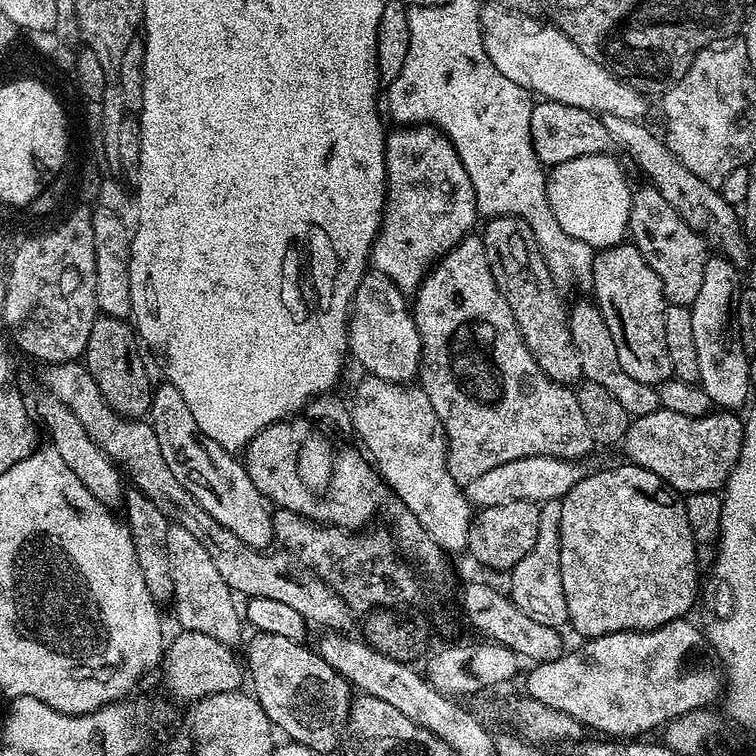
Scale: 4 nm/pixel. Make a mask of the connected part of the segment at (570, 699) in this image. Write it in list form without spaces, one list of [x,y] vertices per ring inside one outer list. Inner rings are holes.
[[[685,618],[675,620],[674,622],[666,622],[666,626],[658,626],[649,632],[615,632],[614,634],[606,634],[605,636],[594,636],[583,641],[581,648],[565,651],[562,656],[555,658],[554,661],[542,661],[533,663],[528,672],[528,692],[527,695],[533,700],[542,702],[544,706],[550,706],[554,710],[562,710],[562,714],[570,714],[570,718],[574,718],[585,729],[594,731],[596,734],[603,734],[608,738],[640,738],[643,732],[650,732],[654,728],[656,730],[663,729],[665,724],[670,723],[674,718],[685,716],[687,712],[696,712],[699,708],[711,709],[712,703],[719,701],[722,696],[722,676],[719,671],[716,672],[712,668],[687,668],[684,663],[688,660],[688,655],[699,646],[700,640],[702,644],[702,632],[699,627],[696,628],[691,624],[691,619]]]

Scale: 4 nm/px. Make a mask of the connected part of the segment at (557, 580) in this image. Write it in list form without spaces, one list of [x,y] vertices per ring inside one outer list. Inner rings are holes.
[[[548,500],[540,505],[538,514],[538,542],[530,546],[530,554],[510,569],[511,597],[517,608],[527,617],[545,626],[563,629],[568,624],[566,594],[562,594],[562,550],[560,549],[560,527],[562,506],[559,500]]]

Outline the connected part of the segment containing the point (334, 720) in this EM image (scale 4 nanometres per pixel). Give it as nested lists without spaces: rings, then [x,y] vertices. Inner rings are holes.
[[[253,631],[247,637],[248,660],[246,656],[246,672],[250,677],[250,688],[257,702],[266,712],[272,723],[273,729],[285,732],[287,739],[294,744],[301,744],[317,754],[332,752],[340,744],[340,739],[345,739],[348,726],[348,711],[352,708],[354,699],[353,689],[347,680],[323,662],[304,664],[308,660],[308,652],[299,640],[282,638],[282,634]]]

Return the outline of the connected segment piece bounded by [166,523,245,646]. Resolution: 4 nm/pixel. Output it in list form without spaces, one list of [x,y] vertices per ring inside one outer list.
[[[173,523],[168,529],[166,546],[172,567],[170,578],[174,578],[170,604],[171,607],[176,607],[179,627],[185,632],[210,634],[210,638],[218,638],[218,642],[223,644],[239,645],[240,635],[241,640],[245,635],[245,625],[242,623],[241,609],[240,612],[236,609],[237,597],[226,586],[226,582],[222,582],[222,574],[218,574],[218,569],[214,567],[214,558],[206,554],[206,546],[202,546],[202,542],[198,542],[198,538],[190,534],[190,530],[177,523]]]

